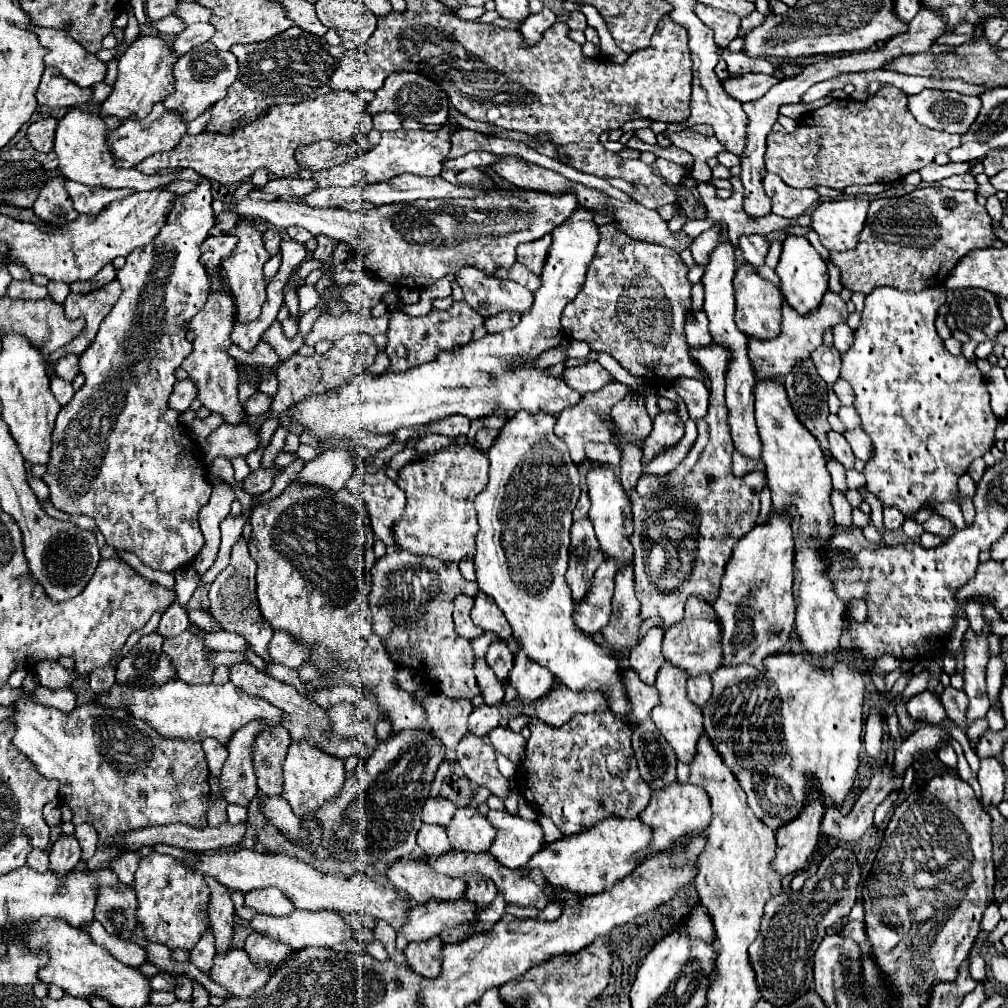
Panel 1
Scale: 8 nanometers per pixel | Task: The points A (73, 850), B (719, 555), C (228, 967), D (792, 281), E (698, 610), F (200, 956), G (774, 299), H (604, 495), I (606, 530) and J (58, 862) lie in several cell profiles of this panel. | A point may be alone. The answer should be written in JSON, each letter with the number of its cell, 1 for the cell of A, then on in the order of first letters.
{"A":1,"B":2,"C":3,"D":4,"E":5,"F":6,"G":7,"H":8,"I":8,"J":1}

